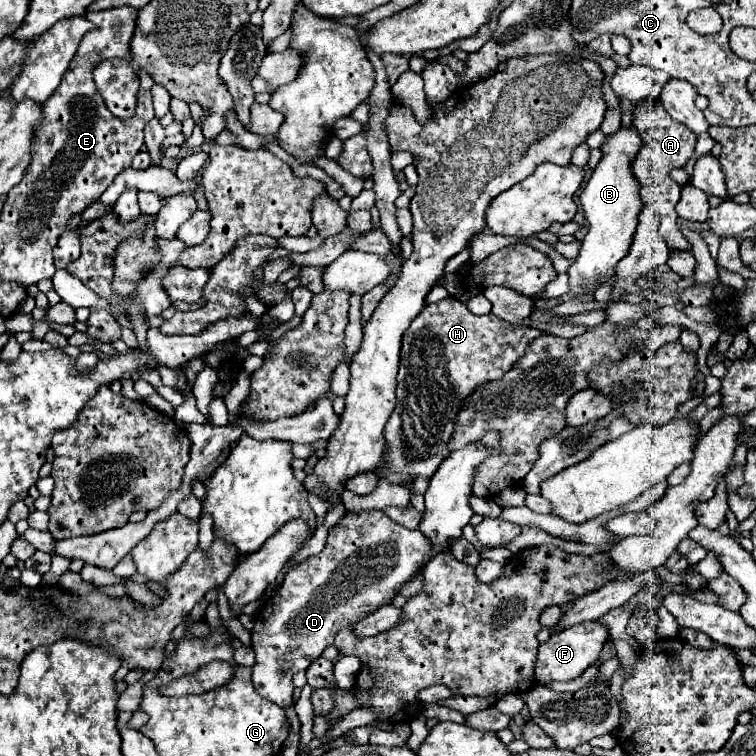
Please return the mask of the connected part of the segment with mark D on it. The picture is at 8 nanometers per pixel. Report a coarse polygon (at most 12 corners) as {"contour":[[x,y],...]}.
{"contour":[[384,511],[344,515],[252,629],[254,687],[390,605],[434,555]]}

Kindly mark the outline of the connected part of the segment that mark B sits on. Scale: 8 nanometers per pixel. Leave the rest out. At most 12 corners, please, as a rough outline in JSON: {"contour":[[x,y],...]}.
{"contour":[[634,127],[606,137],[580,195],[588,233],[568,269],[584,303],[630,251],[642,199]]}

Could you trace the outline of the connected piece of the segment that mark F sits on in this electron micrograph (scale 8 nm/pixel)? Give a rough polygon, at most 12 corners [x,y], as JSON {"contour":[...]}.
{"contour":[[586,621],[538,647],[536,679],[568,681],[596,663],[608,627]]}

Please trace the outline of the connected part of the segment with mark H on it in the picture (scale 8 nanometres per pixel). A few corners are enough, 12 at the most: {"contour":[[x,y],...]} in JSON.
{"contour":[[446,297],[402,339],[378,479],[432,477],[466,397],[542,337]]}

